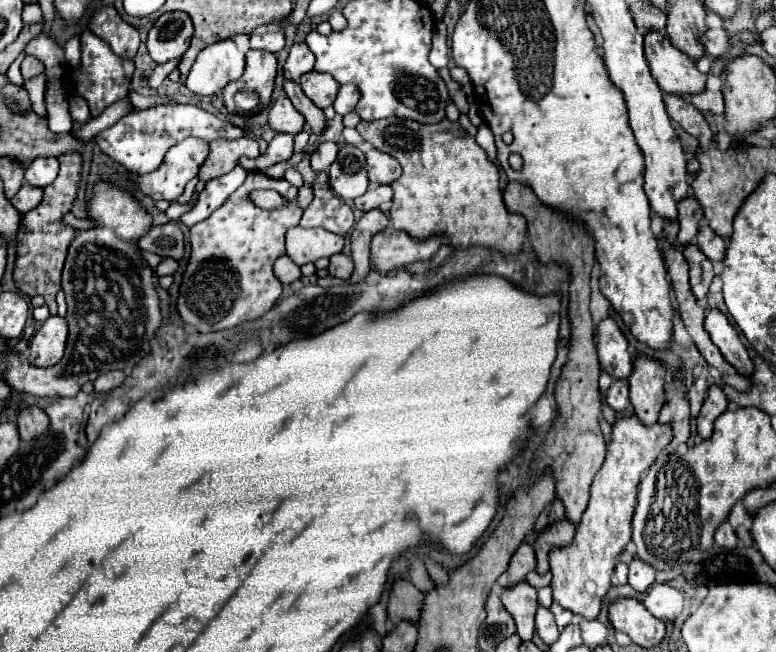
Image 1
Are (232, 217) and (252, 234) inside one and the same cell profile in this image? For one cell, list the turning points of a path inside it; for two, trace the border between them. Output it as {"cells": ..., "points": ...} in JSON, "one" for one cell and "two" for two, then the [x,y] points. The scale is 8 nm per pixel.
{"cells":"one","points":[[238,231]]}

